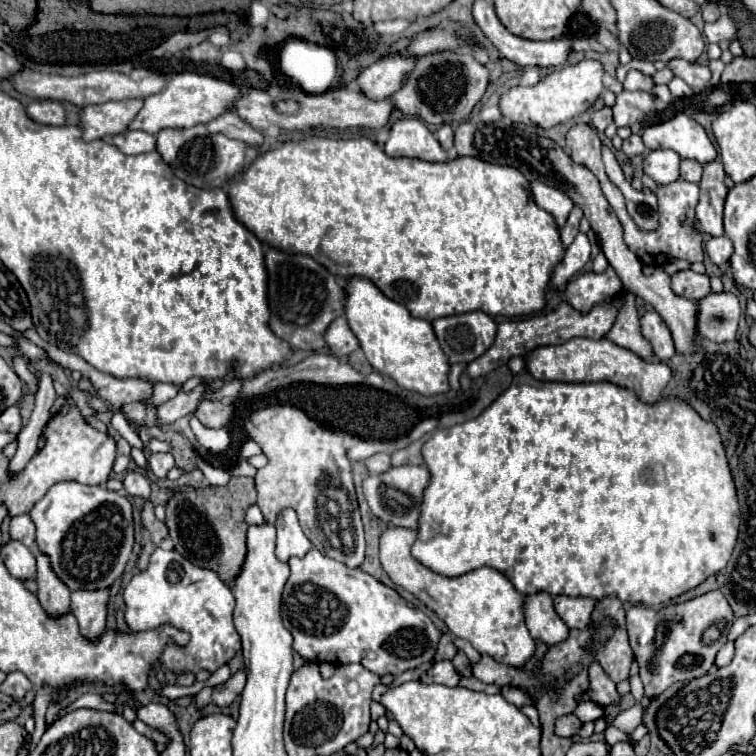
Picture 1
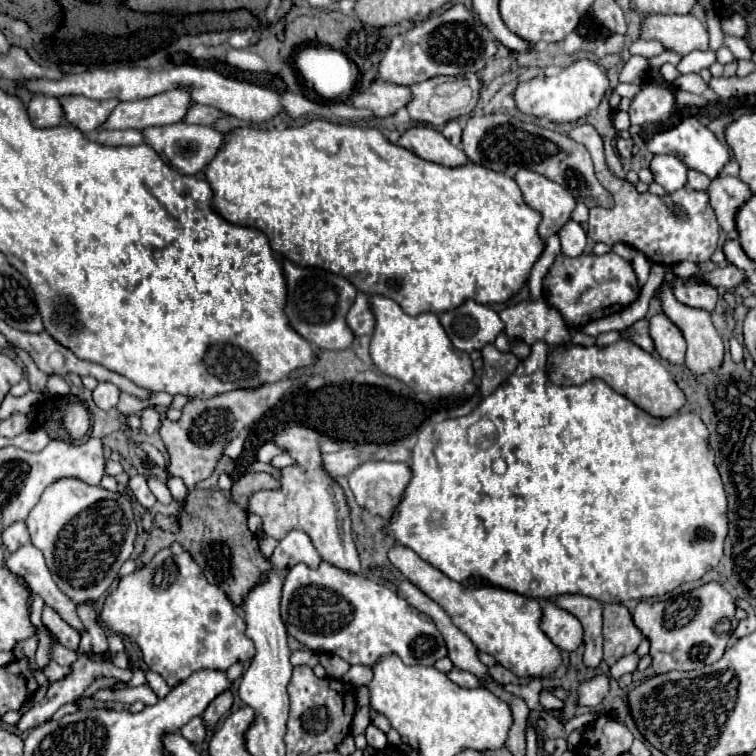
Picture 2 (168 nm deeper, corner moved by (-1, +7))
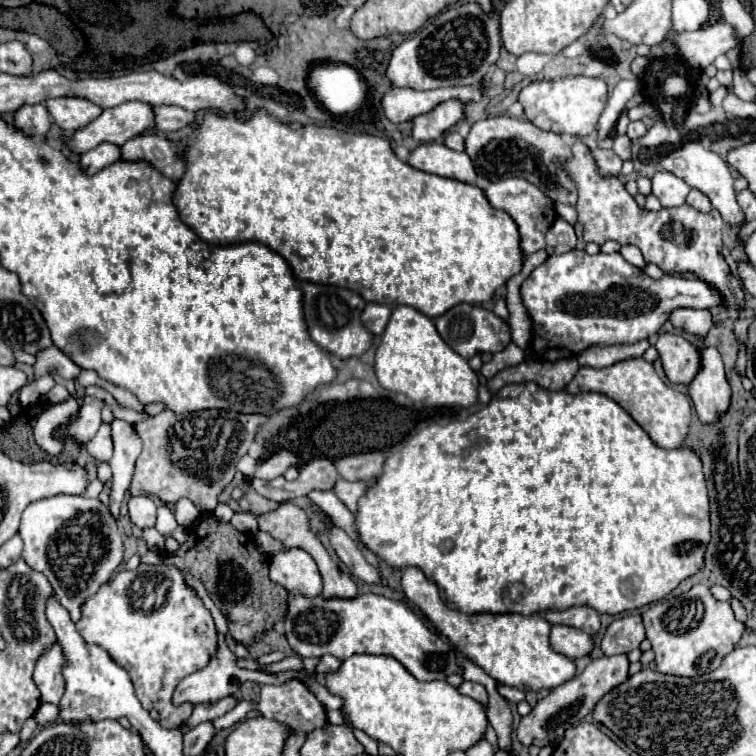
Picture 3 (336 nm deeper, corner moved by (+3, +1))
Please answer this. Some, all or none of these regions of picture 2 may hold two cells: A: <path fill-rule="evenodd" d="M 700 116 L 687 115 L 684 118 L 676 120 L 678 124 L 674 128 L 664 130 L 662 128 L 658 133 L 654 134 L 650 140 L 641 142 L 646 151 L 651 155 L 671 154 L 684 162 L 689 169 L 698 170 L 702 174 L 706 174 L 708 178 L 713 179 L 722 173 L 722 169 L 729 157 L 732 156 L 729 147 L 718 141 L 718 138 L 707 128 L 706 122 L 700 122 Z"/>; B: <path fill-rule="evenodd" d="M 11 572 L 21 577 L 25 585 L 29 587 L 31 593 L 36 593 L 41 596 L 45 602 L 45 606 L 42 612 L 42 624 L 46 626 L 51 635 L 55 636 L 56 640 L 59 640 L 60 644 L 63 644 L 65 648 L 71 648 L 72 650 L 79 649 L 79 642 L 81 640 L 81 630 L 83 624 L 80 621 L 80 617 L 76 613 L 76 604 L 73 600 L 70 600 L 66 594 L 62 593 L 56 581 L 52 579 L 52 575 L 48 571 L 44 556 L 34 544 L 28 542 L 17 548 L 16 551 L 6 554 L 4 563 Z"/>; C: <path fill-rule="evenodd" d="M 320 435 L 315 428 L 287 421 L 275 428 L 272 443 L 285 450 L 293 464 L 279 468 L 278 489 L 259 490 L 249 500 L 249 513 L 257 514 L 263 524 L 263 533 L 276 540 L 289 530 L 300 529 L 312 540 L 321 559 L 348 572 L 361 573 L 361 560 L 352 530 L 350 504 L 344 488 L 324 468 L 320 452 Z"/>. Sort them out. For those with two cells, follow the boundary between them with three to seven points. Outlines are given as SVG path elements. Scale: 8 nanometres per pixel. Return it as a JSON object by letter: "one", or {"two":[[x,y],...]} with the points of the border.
{"A":"one","B":{"two":[[46,605],[51,606],[80,631]]},"C":"one"}

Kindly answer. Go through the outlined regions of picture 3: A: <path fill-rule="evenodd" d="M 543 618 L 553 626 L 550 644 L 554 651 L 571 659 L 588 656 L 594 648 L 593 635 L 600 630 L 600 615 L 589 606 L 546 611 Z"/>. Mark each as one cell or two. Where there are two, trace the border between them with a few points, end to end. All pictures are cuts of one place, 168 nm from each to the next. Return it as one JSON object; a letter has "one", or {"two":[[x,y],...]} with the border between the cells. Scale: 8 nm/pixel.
{"A":{"two":[[553,627],[556,624],[571,625],[591,636]]}}

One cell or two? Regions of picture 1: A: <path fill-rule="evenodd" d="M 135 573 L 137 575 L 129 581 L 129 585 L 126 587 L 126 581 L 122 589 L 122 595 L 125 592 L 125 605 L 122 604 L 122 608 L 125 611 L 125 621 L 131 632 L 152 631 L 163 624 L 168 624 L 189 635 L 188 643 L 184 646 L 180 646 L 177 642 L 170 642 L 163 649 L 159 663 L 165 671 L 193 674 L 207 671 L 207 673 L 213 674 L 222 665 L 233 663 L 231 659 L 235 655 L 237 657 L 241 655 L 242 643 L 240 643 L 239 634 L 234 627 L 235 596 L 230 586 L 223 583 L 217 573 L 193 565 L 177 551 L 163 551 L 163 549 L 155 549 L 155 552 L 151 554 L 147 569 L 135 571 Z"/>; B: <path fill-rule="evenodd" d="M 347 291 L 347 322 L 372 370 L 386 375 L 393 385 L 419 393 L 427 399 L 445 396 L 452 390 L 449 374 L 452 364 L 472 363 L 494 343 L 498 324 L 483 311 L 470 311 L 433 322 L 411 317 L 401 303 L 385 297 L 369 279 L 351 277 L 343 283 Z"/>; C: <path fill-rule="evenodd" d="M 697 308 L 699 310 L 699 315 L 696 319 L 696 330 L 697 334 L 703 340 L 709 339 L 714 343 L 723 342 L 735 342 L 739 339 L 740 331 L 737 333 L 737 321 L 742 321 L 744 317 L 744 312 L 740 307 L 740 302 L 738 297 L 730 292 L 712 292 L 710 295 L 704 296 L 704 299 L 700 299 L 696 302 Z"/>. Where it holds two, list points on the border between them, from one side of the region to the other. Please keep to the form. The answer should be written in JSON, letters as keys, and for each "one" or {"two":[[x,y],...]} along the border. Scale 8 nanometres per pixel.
{"A":"one","B":{"two":[[432,322],[431,326],[440,348],[451,364]]},"C":"one"}

